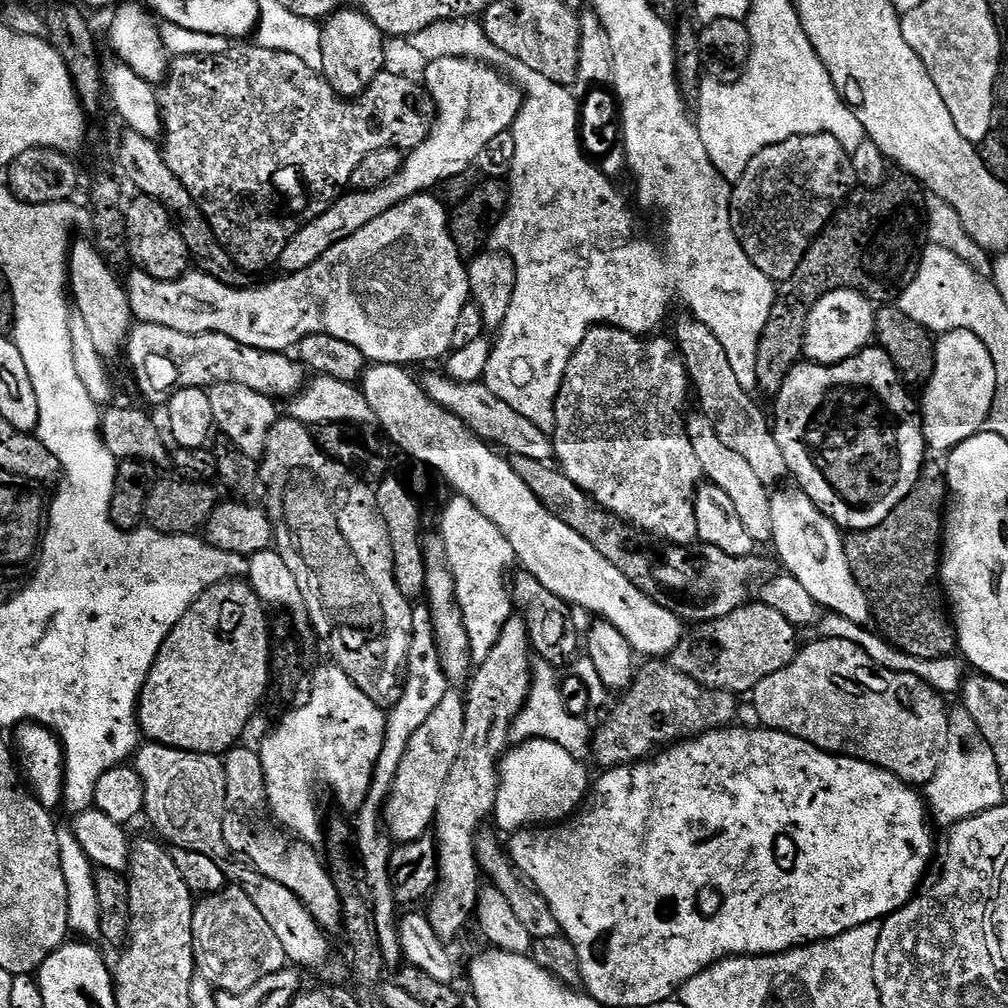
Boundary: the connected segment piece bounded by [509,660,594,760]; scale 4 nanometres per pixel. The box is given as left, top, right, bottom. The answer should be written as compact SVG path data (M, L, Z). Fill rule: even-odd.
M541 660L535 663L531 694L528 695L518 718L512 723L509 741L513 745L524 744L530 740L552 741L556 745L562 746L572 757L584 760L592 752L591 741L594 735L592 726L589 726L585 717L573 716L568 712L562 682L558 680L558 676L560 676L559 671L552 665Z

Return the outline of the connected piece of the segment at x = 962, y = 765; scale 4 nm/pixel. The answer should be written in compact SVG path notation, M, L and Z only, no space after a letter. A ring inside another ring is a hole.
M977 743L968 749L950 746L934 778L924 786L925 803L933 821L946 828L955 827L971 816L999 808L1005 803L1006 797L996 769L995 756L986 743Z

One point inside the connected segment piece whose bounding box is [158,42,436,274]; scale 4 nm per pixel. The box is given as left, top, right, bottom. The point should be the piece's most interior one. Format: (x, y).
(262, 142)

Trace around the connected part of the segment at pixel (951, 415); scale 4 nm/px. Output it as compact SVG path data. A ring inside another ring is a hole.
M955 328L952 332L943 333L935 341L935 346L936 369L922 388L924 443L931 451L933 448L947 454L987 425L996 389L994 358L990 358L990 350L982 346L982 338L978 338L978 334L970 334L970 330Z

